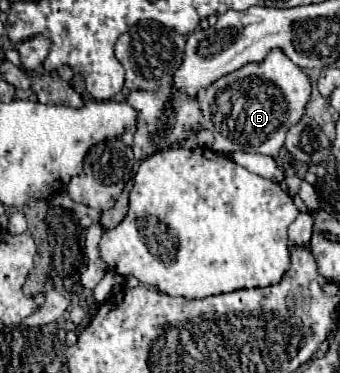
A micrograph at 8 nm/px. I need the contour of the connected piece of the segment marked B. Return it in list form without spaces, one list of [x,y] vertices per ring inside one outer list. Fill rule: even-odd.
[[[273,49],[261,63],[247,63],[245,67],[217,79],[209,89],[199,93],[199,103],[203,111],[203,125],[215,135],[213,149],[219,153],[261,153],[269,157],[277,157],[283,147],[285,135],[291,125],[297,125],[305,115],[305,107],[311,101],[311,81],[307,73],[297,67],[281,49]]]

